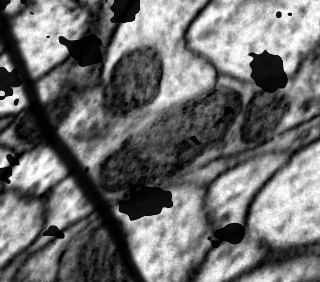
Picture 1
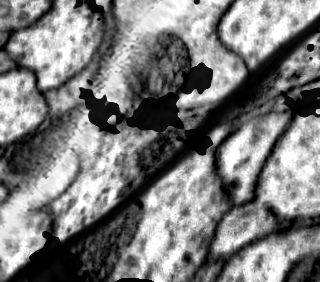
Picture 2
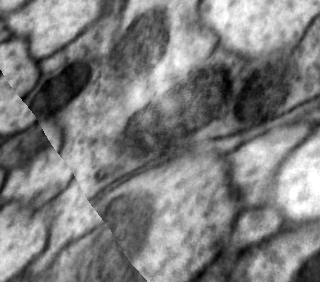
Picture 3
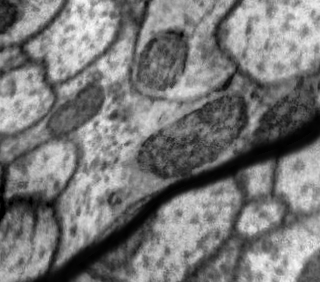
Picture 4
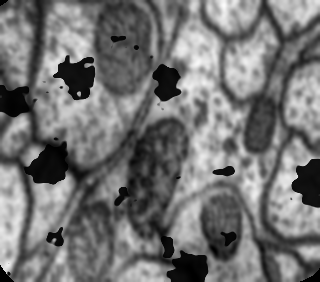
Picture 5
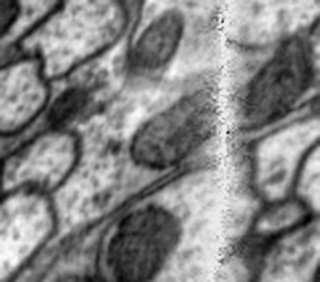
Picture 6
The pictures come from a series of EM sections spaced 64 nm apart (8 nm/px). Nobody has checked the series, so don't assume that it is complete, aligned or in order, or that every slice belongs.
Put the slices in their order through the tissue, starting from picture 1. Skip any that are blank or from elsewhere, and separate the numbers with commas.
1, 2, 3, 4, 5, 6

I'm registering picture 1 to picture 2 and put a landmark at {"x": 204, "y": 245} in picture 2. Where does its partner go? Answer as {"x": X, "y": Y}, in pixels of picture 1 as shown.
{"x": 193, "y": 276}

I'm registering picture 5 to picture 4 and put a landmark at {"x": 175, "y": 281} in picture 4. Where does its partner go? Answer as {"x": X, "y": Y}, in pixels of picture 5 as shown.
{"x": 50, "y": 26}

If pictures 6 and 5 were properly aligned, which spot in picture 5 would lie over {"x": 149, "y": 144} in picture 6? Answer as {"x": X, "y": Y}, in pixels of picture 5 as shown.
{"x": 172, "y": 141}

